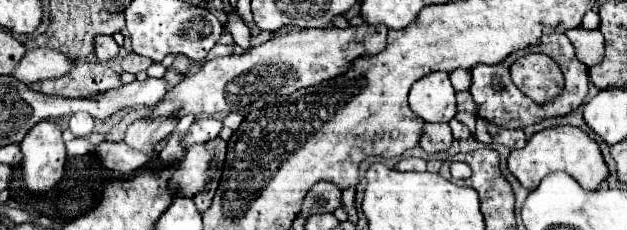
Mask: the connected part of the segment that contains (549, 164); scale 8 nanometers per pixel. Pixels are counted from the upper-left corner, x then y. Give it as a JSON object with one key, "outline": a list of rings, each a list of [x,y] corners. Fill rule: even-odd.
{"outline":[[[562,125],[562,127],[550,127],[550,129],[544,129],[540,133],[536,133],[524,149],[514,149],[508,157],[508,169],[510,173],[528,189],[536,189],[538,183],[542,181],[542,177],[546,177],[548,173],[554,173],[554,171],[566,171],[570,173],[584,189],[588,191],[596,191],[602,181],[606,181],[608,177],[608,167],[604,163],[604,157],[600,153],[600,147],[598,143],[588,135],[584,133],[582,129],[578,127],[572,127],[572,125]]]}

